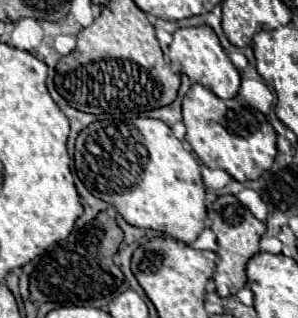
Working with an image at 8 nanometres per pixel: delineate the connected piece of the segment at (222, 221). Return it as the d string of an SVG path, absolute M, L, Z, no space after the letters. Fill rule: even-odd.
M219 196L211 206L209 206L209 220L211 220L211 230L217 236L217 246L219 246L219 262L216 263L216 270L213 275L216 291L222 298L226 298L236 293L245 286L247 274L245 274L245 264L251 256L259 252L259 240L265 234L265 224L259 222L249 208L245 208L235 196Z

